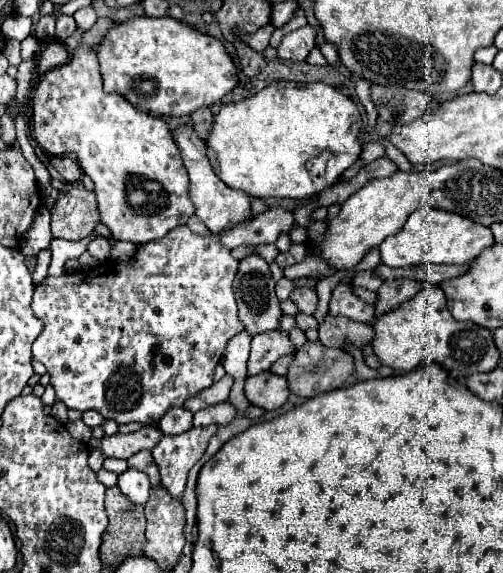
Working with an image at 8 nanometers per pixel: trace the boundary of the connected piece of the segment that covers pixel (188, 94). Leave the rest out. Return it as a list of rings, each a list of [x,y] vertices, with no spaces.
[[[135,16],[123,24],[115,24],[99,42],[97,58],[105,92],[117,92],[135,108],[161,116],[187,116],[201,106],[211,106],[237,86],[237,68],[223,44],[171,16]]]

